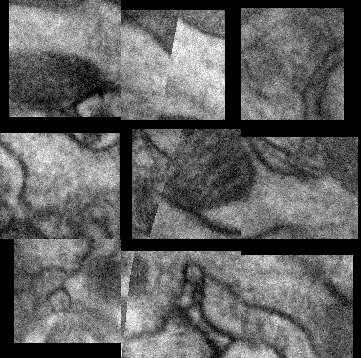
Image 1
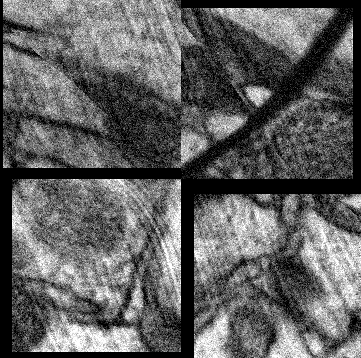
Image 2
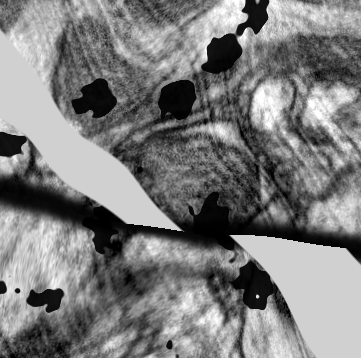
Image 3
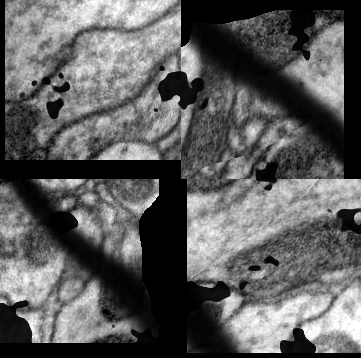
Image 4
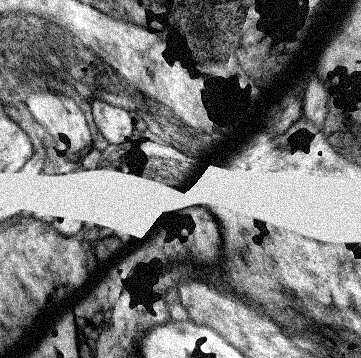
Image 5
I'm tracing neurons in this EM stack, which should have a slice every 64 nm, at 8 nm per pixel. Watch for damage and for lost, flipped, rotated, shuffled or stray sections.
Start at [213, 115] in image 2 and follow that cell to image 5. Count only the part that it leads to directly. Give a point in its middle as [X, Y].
[65, 119]

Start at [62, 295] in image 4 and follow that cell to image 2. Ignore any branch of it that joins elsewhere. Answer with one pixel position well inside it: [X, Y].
[314, 340]

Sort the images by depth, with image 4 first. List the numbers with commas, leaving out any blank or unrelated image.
4, 1, 2, 5, 3

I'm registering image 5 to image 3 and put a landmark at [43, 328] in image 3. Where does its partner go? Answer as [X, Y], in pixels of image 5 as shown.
[278, 286]

